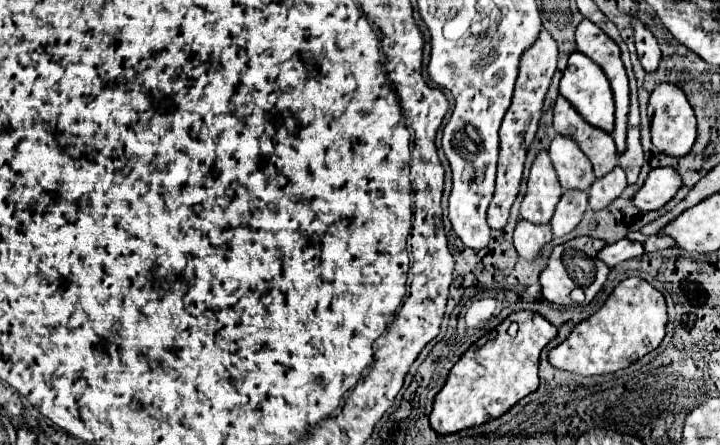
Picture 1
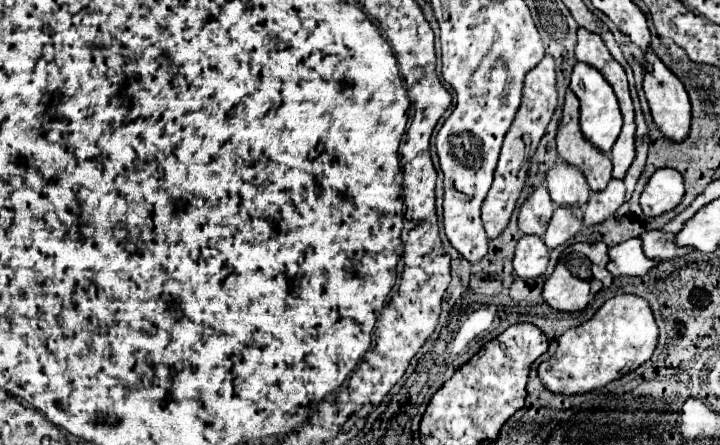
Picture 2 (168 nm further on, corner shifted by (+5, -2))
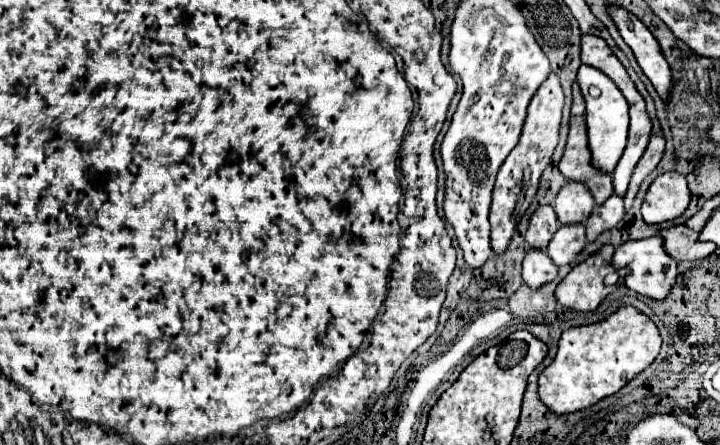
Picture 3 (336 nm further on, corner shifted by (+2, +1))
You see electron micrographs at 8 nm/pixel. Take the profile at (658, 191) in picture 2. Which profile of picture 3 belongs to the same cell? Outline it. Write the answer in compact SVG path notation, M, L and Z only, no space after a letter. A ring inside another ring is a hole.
M663 173L659 175L641 205L641 213L645 223L663 223L677 219L689 205L689 189L687 181L681 173Z

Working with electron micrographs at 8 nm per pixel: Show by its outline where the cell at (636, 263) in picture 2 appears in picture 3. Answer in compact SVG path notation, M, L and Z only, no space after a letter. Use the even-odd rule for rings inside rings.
M657 235L657 237L647 237L647 239L631 239L631 241L625 241L623 245L619 245L613 253L613 265L615 269L619 267L625 267L629 269L631 273L625 277L625 285L645 297L651 297L651 299L665 299L671 285L675 283L675 277L677 277L677 263L665 253L663 249L663 239Z

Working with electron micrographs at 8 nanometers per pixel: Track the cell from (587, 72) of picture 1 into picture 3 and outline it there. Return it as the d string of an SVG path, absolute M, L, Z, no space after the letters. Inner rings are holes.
M581 65L577 73L577 83L587 103L587 133L589 133L589 149L591 149L593 165L607 173L613 173L627 143L629 105L621 95L621 91L613 85L613 81L605 73L597 71L595 67Z

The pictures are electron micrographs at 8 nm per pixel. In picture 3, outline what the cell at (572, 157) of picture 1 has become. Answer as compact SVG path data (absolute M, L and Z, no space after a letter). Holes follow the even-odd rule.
M567 181L563 185L563 191L559 191L555 197L555 213L565 225L585 221L593 205L595 201L591 201L591 193L587 193L587 187L579 185L577 181Z

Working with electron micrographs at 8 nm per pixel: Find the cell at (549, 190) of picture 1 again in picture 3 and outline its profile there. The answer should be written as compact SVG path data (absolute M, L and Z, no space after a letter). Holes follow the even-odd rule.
M543 205L543 207L537 207L535 213L531 215L525 239L529 247L545 249L557 229L559 229L559 217L555 217L555 211L551 205Z

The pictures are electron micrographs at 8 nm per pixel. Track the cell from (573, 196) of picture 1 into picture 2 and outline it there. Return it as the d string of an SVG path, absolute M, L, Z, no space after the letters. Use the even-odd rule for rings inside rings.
M556 208L554 216L544 234L544 244L548 248L556 248L576 236L582 228L582 210L580 208Z

